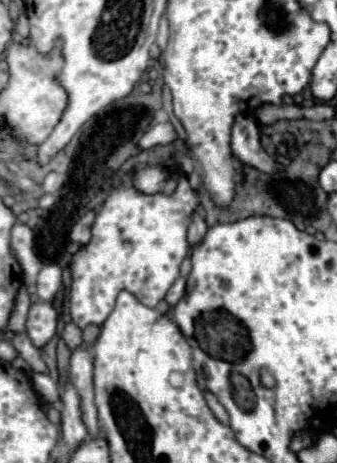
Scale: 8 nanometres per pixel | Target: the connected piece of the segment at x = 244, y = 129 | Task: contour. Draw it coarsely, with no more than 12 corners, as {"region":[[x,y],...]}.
{"region":[[237,115],[231,153],[243,165],[275,173],[253,115]]}

